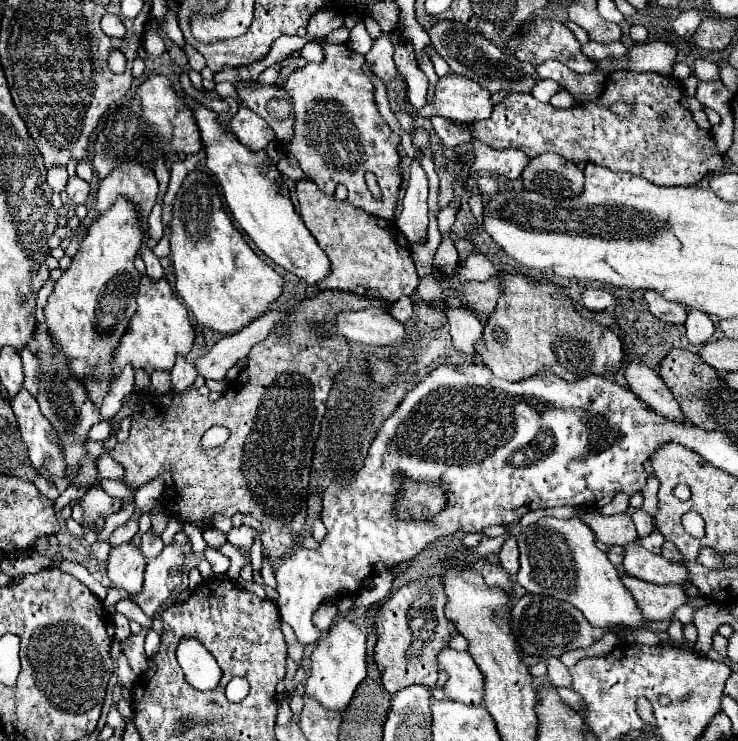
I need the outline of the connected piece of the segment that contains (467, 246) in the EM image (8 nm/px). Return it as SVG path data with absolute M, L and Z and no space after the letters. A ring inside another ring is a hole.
M451 233L451 237L453 237L453 241L455 241L455 247L457 247L457 251L459 251L459 261L463 261L469 253L477 253L477 249L475 249L475 245L471 245L469 241L465 241L465 239L459 239L457 235L453 235Z

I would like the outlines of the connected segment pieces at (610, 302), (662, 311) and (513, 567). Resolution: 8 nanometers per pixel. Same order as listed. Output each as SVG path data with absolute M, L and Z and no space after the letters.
M585 289L581 297L583 297L583 305L589 311L607 311L617 307L617 297L607 289Z
M647 291L645 293L645 301L649 305L649 311L653 313L653 317L657 317L663 323L669 325L683 325L687 319L687 309L681 303L673 303L663 299L663 295L659 295L657 291Z
M509 537L503 543L503 547L499 551L499 561L501 561L501 565L505 567L505 571L509 575L517 575L517 569L519 569L519 549L517 549L515 537Z

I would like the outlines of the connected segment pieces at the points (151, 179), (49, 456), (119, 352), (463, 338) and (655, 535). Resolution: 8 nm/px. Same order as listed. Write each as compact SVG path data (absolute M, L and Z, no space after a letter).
M125 161L117 165L97 189L97 211L107 211L115 199L123 195L137 207L141 215L141 225L147 229L147 215L157 199L157 179L153 171L137 161Z
M21 387L19 393L11 397L11 407L33 467L43 467L49 473L63 477L63 459L59 459L55 431L51 431L51 423L47 423L47 419L41 415L35 397Z
M147 275L141 277L139 283L139 295L137 295L137 311L131 317L115 353L113 353L113 371L111 371L111 379L115 381L119 377L119 373L131 365L133 369L145 369L147 373L153 371L171 371L171 367L175 365L175 359L179 355L187 355L193 347L193 325L189 319L189 313L185 309L185 305L177 299L177 295L173 293L173 289L169 287L167 279L161 279L161 283L151 283L147 279Z
M445 301L445 315L449 321L455 347L467 355L475 355L475 343L477 339L481 339L483 333L483 325L477 319L477 315L471 313L465 305L451 307L447 301Z
M655 529L651 535L643 537L639 543L641 543L647 551L651 551L651 553L661 553L661 545L663 545L663 541L665 541L665 537Z

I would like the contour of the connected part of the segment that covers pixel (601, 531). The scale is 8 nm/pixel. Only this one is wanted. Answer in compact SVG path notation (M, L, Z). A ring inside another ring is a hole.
M577 509L577 515L583 519L585 525L589 525L593 529L597 539L605 545L627 545L637 539L635 525L627 513L603 517L593 511Z

